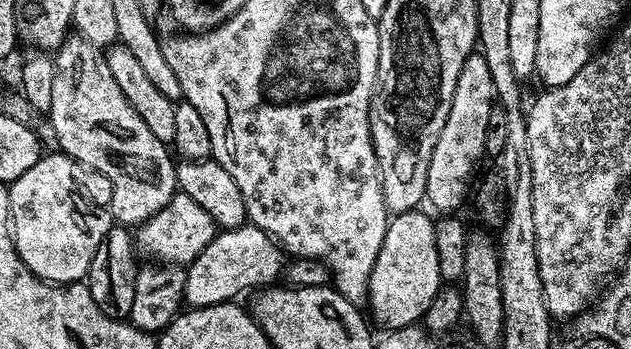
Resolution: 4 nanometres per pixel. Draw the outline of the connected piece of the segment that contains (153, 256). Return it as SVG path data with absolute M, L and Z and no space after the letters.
M181 190L152 218L148 218L136 228L136 248L143 257L163 264L189 266L214 241L216 225L212 214L204 210L193 198L188 198Z

